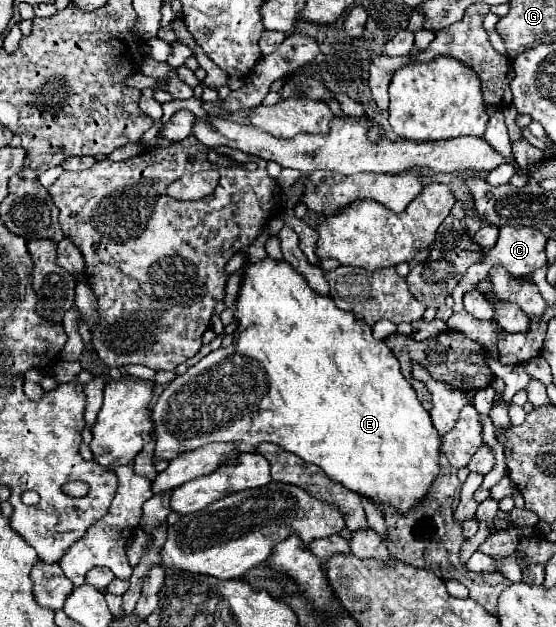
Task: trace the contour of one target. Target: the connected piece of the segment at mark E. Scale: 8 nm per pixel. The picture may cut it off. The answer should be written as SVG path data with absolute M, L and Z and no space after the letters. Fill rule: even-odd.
M267 257L255 265L247 263L243 267L243 271L245 271L245 281L243 281L239 297L237 297L235 315L239 319L239 327L235 331L233 351L237 355L249 357L249 359L209 359L205 365L207 375L193 375L193 367L189 367L189 371L185 375L177 377L175 381L169 383L169 387L161 393L157 405L151 411L153 421L157 425L157 429L155 429L155 435L157 435L155 459L171 461L181 453L195 451L195 449L205 447L209 443L237 443L239 453L259 453L257 447L267 441L267 443L275 443L275 445L283 447L289 453L295 453L305 463L313 463L313 465L321 467L323 473L331 481L341 483L343 487L347 487L347 489L351 489L351 491L355 491L367 499L373 499L379 505L387 503L391 509L399 511L401 515L407 515L407 511L411 513L415 509L415 505L419 503L419 499L423 499L429 493L429 489L431 489L431 485L439 473L441 437L433 429L429 413L419 403L415 391L411 389L411 383L403 377L403 373L399 369L399 361L395 359L391 349L385 345L385 341L377 341L371 335L371 327L367 323L359 323L359 319L347 315L347 311L339 311L335 307L335 303L331 303L331 297L321 297L315 291L311 291L311 287L303 279L303 275L295 273L295 269L289 263L285 263L285 261L279 263L279 261L273 261L271 257Z

